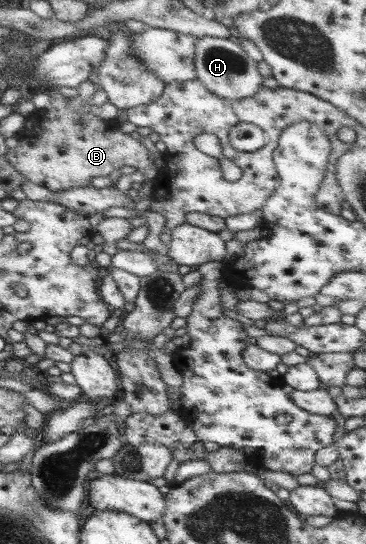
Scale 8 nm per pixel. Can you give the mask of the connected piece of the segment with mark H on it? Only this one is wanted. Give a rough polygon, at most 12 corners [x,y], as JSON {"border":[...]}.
{"border":[[200,37],[193,70],[225,102],[254,97],[262,76],[236,43]]}

